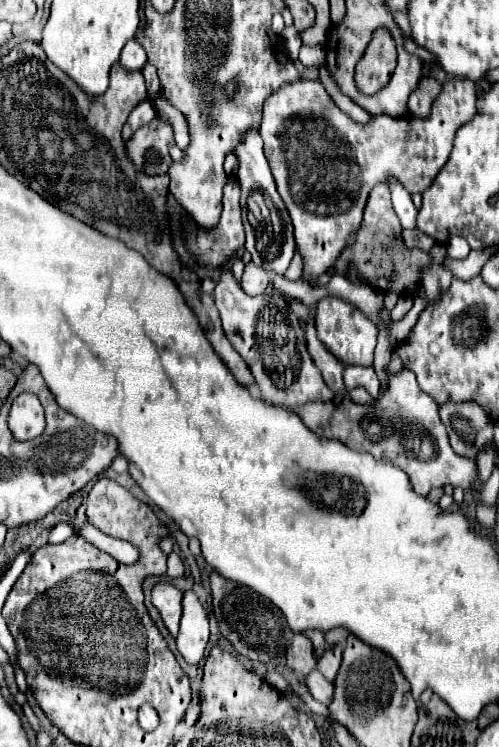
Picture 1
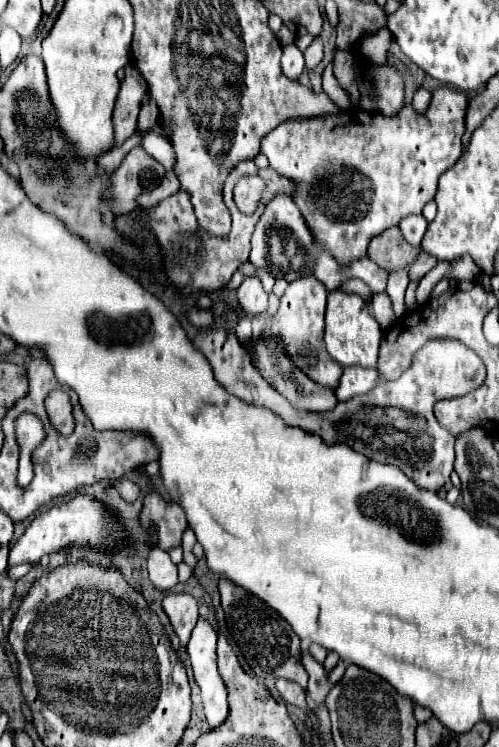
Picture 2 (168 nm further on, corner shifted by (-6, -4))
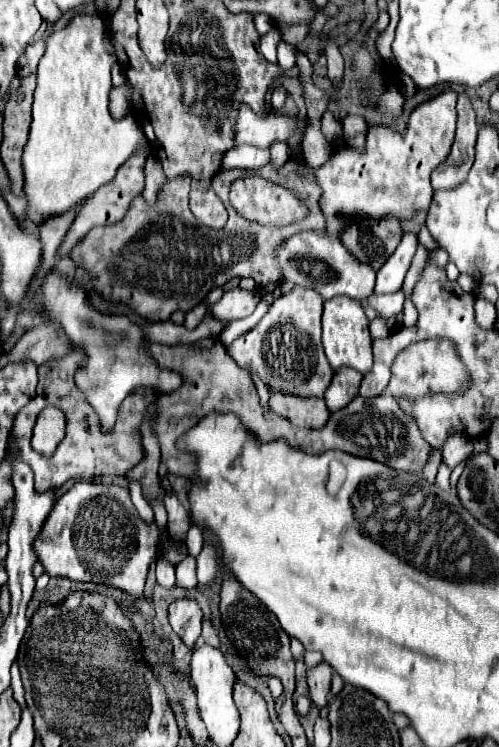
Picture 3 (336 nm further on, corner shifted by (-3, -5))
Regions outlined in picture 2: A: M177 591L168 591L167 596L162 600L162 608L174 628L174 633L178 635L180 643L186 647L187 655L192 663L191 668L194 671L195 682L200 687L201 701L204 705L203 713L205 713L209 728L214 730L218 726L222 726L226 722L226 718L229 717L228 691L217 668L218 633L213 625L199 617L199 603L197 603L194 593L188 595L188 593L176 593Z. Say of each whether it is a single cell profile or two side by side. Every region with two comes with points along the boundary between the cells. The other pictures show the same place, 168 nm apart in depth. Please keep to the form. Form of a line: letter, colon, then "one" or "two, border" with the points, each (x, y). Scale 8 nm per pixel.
A: two, border (199, 617), (191, 632), (185, 646)

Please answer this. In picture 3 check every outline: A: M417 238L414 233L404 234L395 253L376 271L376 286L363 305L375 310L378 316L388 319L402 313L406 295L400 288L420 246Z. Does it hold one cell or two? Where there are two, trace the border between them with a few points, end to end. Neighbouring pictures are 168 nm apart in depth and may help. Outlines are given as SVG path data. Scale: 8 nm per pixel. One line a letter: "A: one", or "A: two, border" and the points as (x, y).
A: two, border (400, 289), (392, 293), (374, 291)

